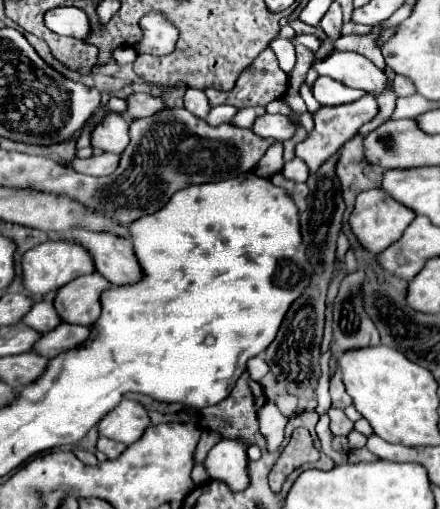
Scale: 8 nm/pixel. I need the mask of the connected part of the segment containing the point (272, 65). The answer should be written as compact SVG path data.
M266 47L250 67L246 67L234 89L224 93L216 89L208 89L206 95L212 105L228 103L236 107L252 107L262 105L266 107L270 101L280 99L286 93L288 75L278 67L278 59L270 47Z

